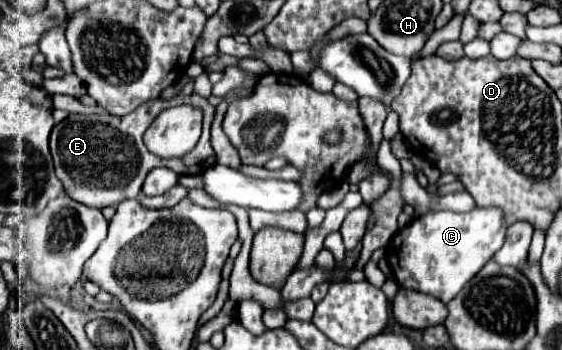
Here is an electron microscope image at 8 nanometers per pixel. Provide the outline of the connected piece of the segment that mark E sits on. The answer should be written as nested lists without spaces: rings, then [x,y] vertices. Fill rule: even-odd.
[[[198,94],[176,96],[172,100],[154,98],[154,100],[140,104],[134,112],[126,116],[70,114],[66,120],[56,124],[50,134],[50,152],[54,158],[56,176],[60,178],[64,192],[72,196],[72,200],[88,204],[92,208],[106,208],[106,206],[118,206],[126,198],[138,198],[146,174],[156,166],[168,166],[180,176],[202,174],[206,168],[216,164],[216,154],[210,146],[210,126],[212,126],[214,114],[216,114],[216,106],[212,106],[206,98]],[[178,104],[192,104],[192,106],[202,108],[206,114],[206,126],[202,130],[202,136],[196,148],[190,154],[176,158],[176,160],[160,160],[158,156],[152,156],[146,150],[142,142],[142,134],[152,124],[156,114]]]

